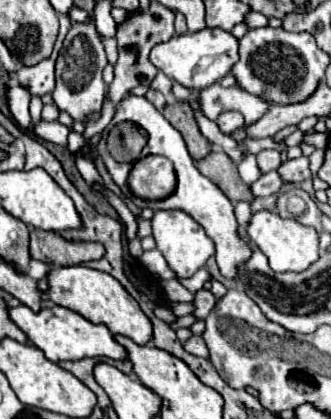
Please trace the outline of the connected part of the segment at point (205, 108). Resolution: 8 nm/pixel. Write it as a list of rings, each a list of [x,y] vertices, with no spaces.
[[[219,82],[199,90],[197,100],[199,100],[201,112],[209,120],[215,120],[217,114],[221,114],[221,112],[237,110],[245,116],[245,124],[249,124],[249,122],[255,122],[257,118],[261,118],[261,114],[265,114],[265,110],[269,110],[269,104],[259,100],[257,96],[251,96],[249,92],[243,92],[239,88],[223,88]]]

